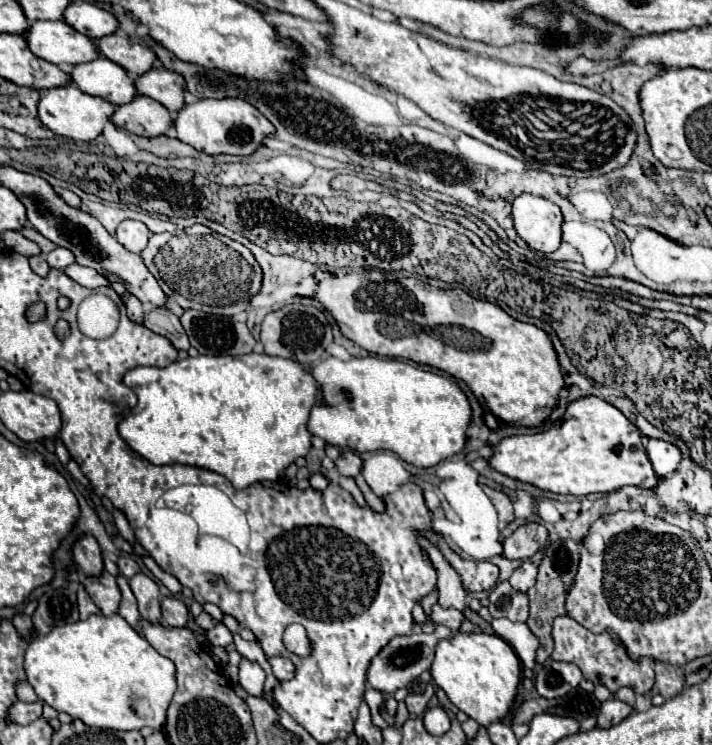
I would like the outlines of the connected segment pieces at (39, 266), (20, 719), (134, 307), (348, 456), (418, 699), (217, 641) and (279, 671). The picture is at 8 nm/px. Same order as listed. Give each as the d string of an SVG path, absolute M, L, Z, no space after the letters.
M32 255L32 257L28 257L28 261L30 261L30 267L32 267L34 273L38 273L42 277L48 275L50 267L48 267L48 263L46 263L46 259L42 255Z
M16 701L12 707L6 711L6 723L16 723L16 725L28 725L36 721L42 715L42 703L22 703Z
M128 295L128 297L124 297L124 305L126 305L126 313L128 313L128 317L130 317L132 321L140 323L140 317L142 317L142 313L144 313L142 303L140 303L136 297Z
M340 449L336 469L344 477L356 477L360 473L360 457L356 453L352 453L350 449Z
M418 693L418 695L408 695L406 697L406 707L408 707L408 711L410 713L414 713L414 715L424 715L424 711L426 711L426 707L428 707L428 697L424 695L424 693Z
M216 625L214 629L206 631L206 639L208 639L212 645L222 645L222 647L226 647L226 645L232 643L232 633L228 631L226 625Z
M270 657L268 661L270 661L272 671L274 671L278 681L286 681L286 679L292 679L296 675L296 667L294 667L294 663L290 659L286 659L286 657Z

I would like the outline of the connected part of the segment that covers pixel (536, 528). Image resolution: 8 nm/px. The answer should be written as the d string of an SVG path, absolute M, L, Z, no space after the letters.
M526 523L522 527L518 527L504 543L504 557L506 559L520 559L526 561L530 559L538 549L544 547L544 543L548 541L548 531L544 525L540 523Z

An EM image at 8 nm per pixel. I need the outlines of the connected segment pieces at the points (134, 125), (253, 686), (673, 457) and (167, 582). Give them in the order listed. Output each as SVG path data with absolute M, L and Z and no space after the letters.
M136 95L126 105L118 105L110 117L110 123L114 123L116 127L140 137L164 135L170 121L172 119L168 115L168 109L144 95Z
M242 659L238 667L240 667L240 685L248 691L248 695L264 697L264 679L266 679L264 669L248 659Z
M648 439L644 443L644 449L652 463L656 477L664 479L676 471L678 463L680 463L680 451L676 445L668 443L668 441L660 441L660 439Z
M144 557L144 563L146 563L146 567L162 581L162 585L172 593L172 595L176 595L176 593L180 593L182 591L182 585L180 585L180 581L172 575L168 575L166 571L162 571L158 565L156 565L156 561L154 559L150 559L150 557Z

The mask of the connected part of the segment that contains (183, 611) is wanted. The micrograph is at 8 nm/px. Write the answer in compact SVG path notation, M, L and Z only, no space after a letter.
M176 597L162 599L162 615L164 615L166 625L170 625L170 627L186 627L186 623L188 623L188 609Z

